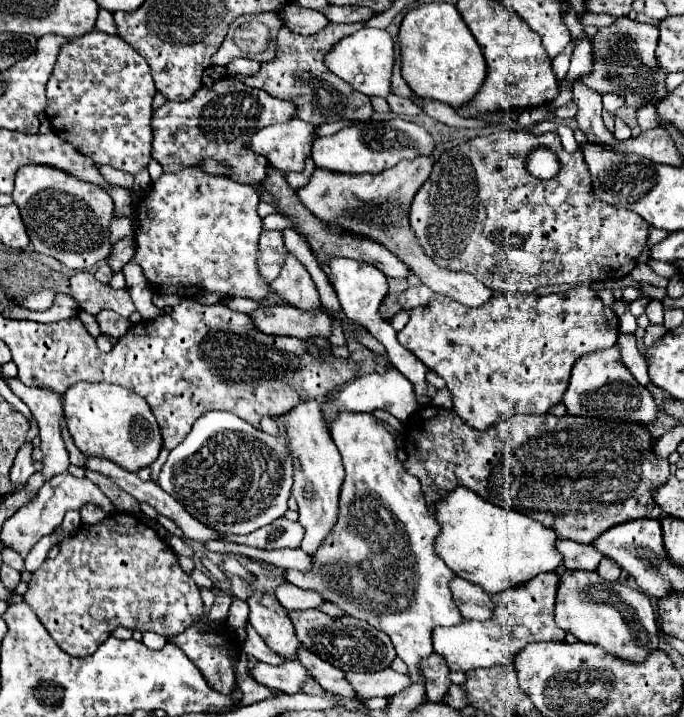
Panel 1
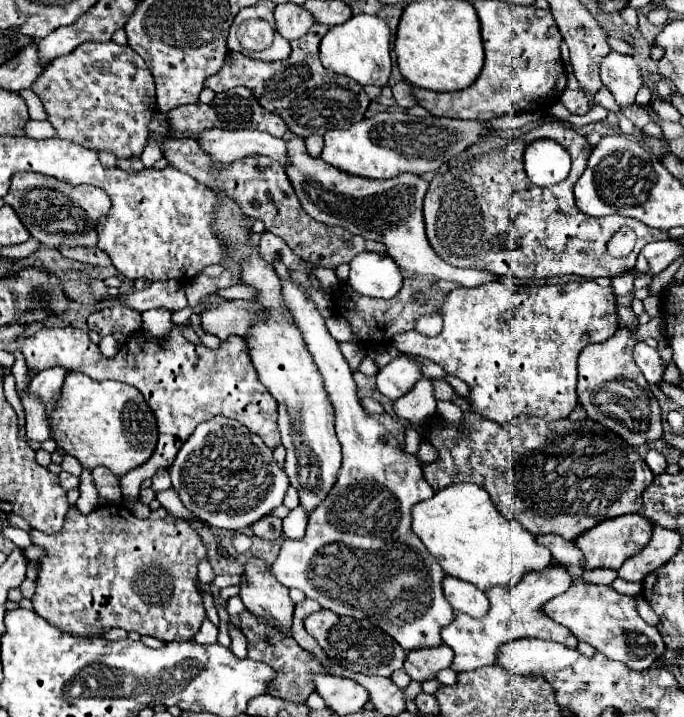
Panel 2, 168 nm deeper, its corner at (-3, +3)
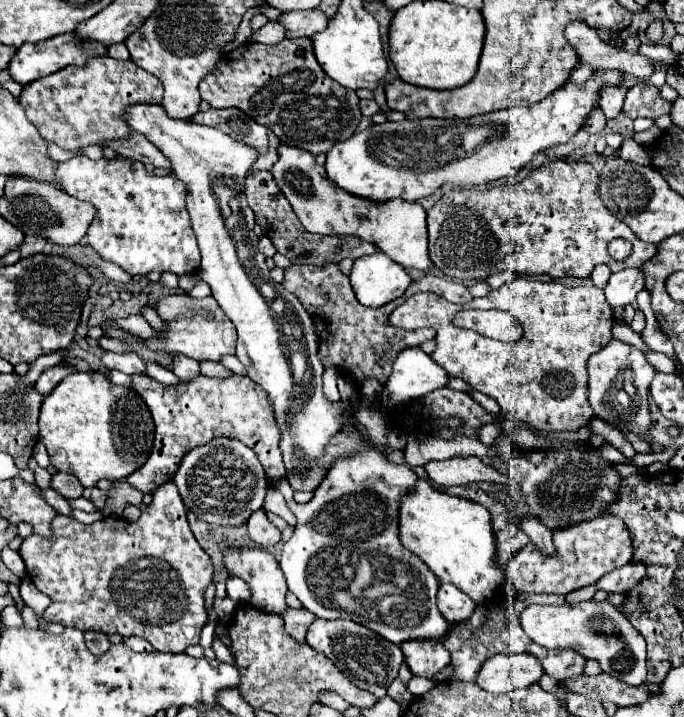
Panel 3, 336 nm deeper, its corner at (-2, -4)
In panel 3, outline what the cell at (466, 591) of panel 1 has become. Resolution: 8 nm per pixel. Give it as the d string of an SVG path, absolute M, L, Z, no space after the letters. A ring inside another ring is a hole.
M441 584L439 586L437 606L443 612L443 616L447 618L447 622L467 620L475 610L475 602L453 584Z

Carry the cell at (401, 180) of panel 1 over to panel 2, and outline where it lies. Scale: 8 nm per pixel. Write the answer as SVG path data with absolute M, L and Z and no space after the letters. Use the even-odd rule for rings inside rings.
M288 137L288 163L286 175L300 199L304 211L324 223L324 225L342 225L354 235L362 235L364 239L380 241L388 247L388 255L398 263L400 269L410 271L414 275L428 275L438 279L456 281L464 287L480 287L498 277L488 271L480 269L456 269L444 263L434 249L430 247L424 231L424 217L422 217L422 201L428 189L428 183L416 175L398 175L396 179L388 181L374 181L364 177L354 177L334 169L332 165L324 163L320 157L310 157L302 137Z

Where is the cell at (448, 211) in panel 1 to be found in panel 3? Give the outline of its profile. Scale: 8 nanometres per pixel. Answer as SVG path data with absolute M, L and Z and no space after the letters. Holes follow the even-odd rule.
M553 160L553 162L547 162L543 164L541 168L533 170L527 178L523 178L521 182L517 184L499 184L495 188L489 188L489 190L477 190L477 188L455 188L447 194L441 196L441 200L431 208L427 210L427 228L429 228L429 256L433 260L433 264L449 278L459 278L459 280L485 280L487 276L491 274L497 274L497 272L515 272L517 276L551 276L553 280L557 278L565 278L565 276L575 276L575 278L589 278L593 268L597 264L605 264L611 268L611 272L619 272L619 270L625 270L625 268L635 268L635 266L643 266L643 262L649 262L653 256L655 256L655 250L657 246L647 246L647 242L639 242L639 238L635 238L635 234L631 234L631 228L627 228L627 224L619 222L615 216L609 214L609 210L603 206L603 202L599 200L597 196L597 186L599 186L599 174L597 170L587 164L587 162L581 162L581 160ZM613 238L627 238L633 242L633 254L623 260L623 262L615 262L609 254L607 254L607 244L613 240Z

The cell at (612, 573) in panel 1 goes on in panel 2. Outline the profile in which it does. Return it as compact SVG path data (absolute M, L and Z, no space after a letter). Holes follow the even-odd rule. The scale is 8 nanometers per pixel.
M596 569L596 571L582 573L584 583L596 583L596 585L610 585L616 577L618 577L618 573L616 571L608 571L608 569Z

